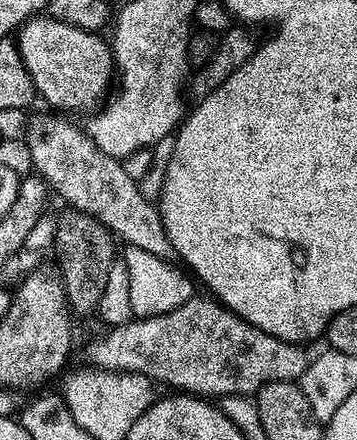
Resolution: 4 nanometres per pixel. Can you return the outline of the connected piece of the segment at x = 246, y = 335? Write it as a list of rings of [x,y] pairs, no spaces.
[[[193,295],[189,301],[175,307],[170,313],[158,317],[138,317],[125,325],[112,326],[106,337],[101,337],[94,343],[92,364],[109,373],[138,373],[158,386],[170,385],[173,388],[170,390],[184,391],[202,399],[255,395],[267,383],[297,381],[305,374],[311,357],[304,353],[306,350],[302,346],[275,339],[254,325],[249,325],[216,300],[208,300]]]

